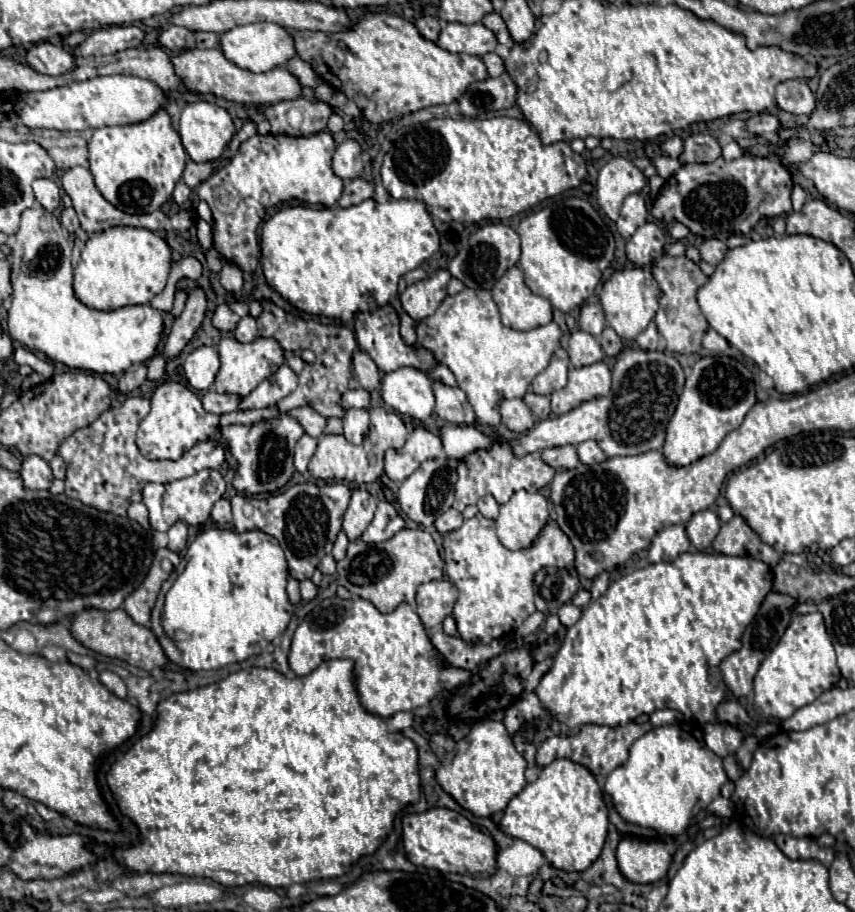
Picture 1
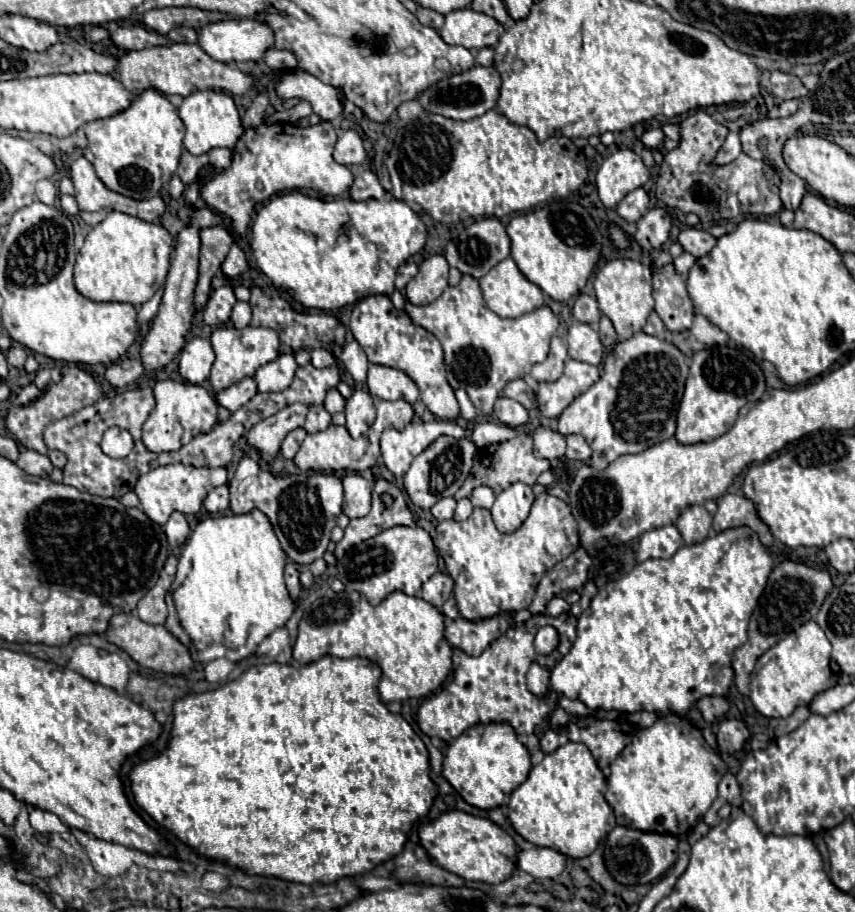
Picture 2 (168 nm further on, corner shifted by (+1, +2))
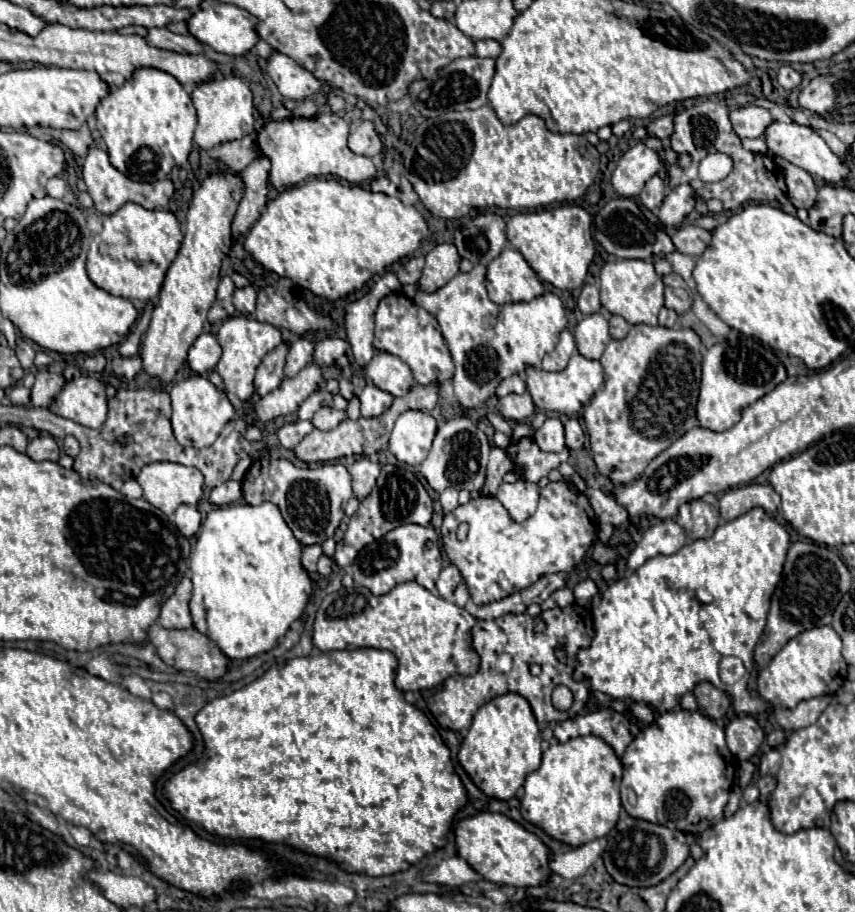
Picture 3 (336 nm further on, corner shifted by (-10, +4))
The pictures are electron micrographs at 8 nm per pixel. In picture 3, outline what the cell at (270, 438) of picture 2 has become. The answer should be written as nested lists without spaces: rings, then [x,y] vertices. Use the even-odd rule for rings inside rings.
[[[316,390],[314,394],[310,394],[298,408],[298,420],[310,420],[312,414],[316,410],[320,410],[322,406],[330,406],[330,408],[340,408],[340,410],[346,410],[348,406],[348,400],[344,400],[342,396],[338,394],[330,394],[326,390]]]

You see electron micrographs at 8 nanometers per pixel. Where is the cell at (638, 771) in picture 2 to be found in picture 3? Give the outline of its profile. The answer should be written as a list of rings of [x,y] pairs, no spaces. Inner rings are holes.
[[[674,708],[660,714],[628,744],[622,756],[622,764],[624,776],[620,784],[620,794],[622,806],[630,816],[690,834],[700,834],[708,826],[714,826],[716,822],[720,822],[720,818],[724,818],[724,806],[728,804],[728,794],[734,784],[736,760],[726,746],[724,730],[718,728],[702,712]]]

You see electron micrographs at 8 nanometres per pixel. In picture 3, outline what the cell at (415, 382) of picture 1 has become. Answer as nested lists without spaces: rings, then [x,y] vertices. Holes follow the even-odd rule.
[[[376,352],[364,370],[378,388],[392,396],[404,396],[414,386],[414,376],[408,364],[390,352]]]

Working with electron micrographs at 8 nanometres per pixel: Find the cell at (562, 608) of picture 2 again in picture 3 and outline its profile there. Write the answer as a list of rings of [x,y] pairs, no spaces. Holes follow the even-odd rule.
[[[560,588],[560,590],[556,590],[550,598],[541,604],[541,609],[545,611],[557,606],[568,606],[568,604],[572,604],[572,602],[574,602],[572,590],[570,590],[570,588]]]

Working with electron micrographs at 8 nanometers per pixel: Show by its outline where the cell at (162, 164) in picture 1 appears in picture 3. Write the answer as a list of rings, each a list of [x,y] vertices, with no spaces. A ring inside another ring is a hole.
[[[138,68],[120,88],[114,88],[100,100],[96,122],[108,146],[112,166],[132,180],[156,182],[166,178],[174,166],[188,160],[196,128],[196,110],[174,76],[156,68]]]

